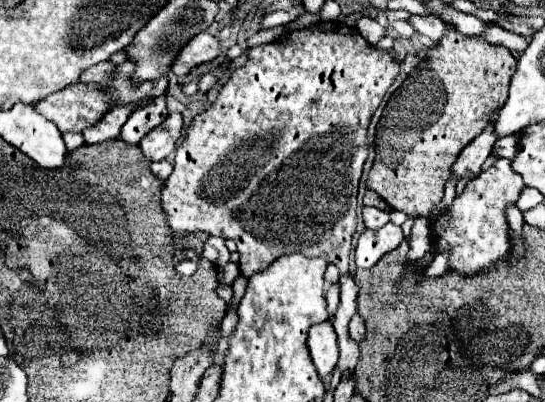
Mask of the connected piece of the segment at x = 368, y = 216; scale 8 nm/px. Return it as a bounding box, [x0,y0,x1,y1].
[363,207,389,229]

